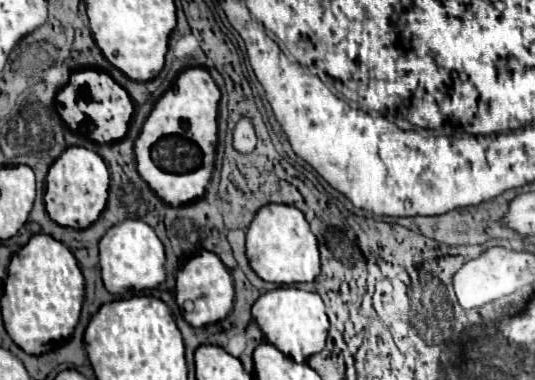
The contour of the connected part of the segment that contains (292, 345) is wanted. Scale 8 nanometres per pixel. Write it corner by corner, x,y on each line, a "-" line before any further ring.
293,286
269,290
269,292
261,294
257,298
257,302
253,304
253,318
259,324
265,338
277,350
281,350
285,356
293,358
299,364
307,362
307,358
311,354
317,354
325,346
329,320
327,320
327,314
325,314
323,300
317,292
299,290
299,288
293,288

